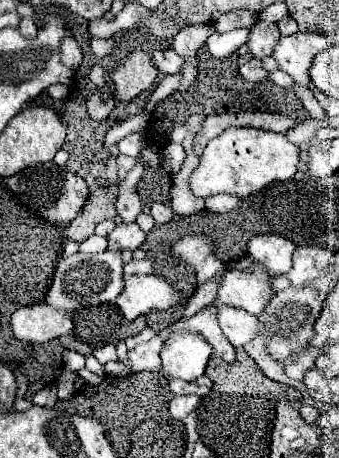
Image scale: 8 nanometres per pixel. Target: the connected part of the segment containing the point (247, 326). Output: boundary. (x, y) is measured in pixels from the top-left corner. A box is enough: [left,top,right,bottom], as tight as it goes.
[217,305,259,347]

